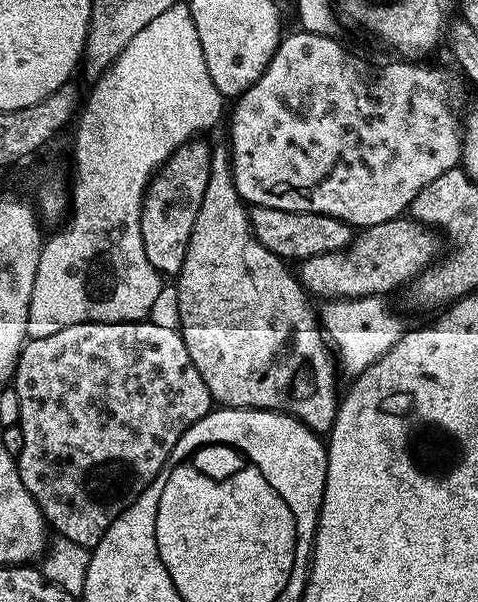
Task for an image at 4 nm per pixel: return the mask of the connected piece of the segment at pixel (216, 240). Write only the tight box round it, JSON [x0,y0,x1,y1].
[177,145,340,436]

